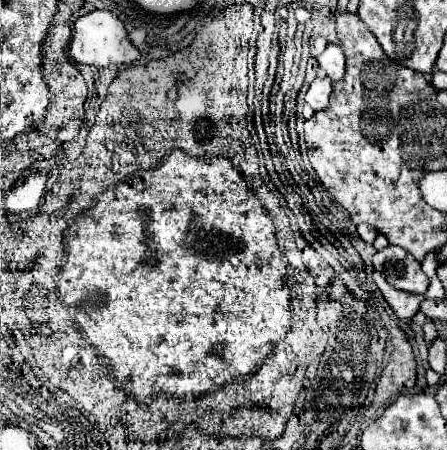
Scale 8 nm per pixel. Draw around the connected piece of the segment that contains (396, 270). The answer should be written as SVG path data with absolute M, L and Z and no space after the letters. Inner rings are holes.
M386 246L378 250L374 254L374 270L380 272L392 286L406 292L424 294L430 284L420 262L416 262L416 258L400 246Z

